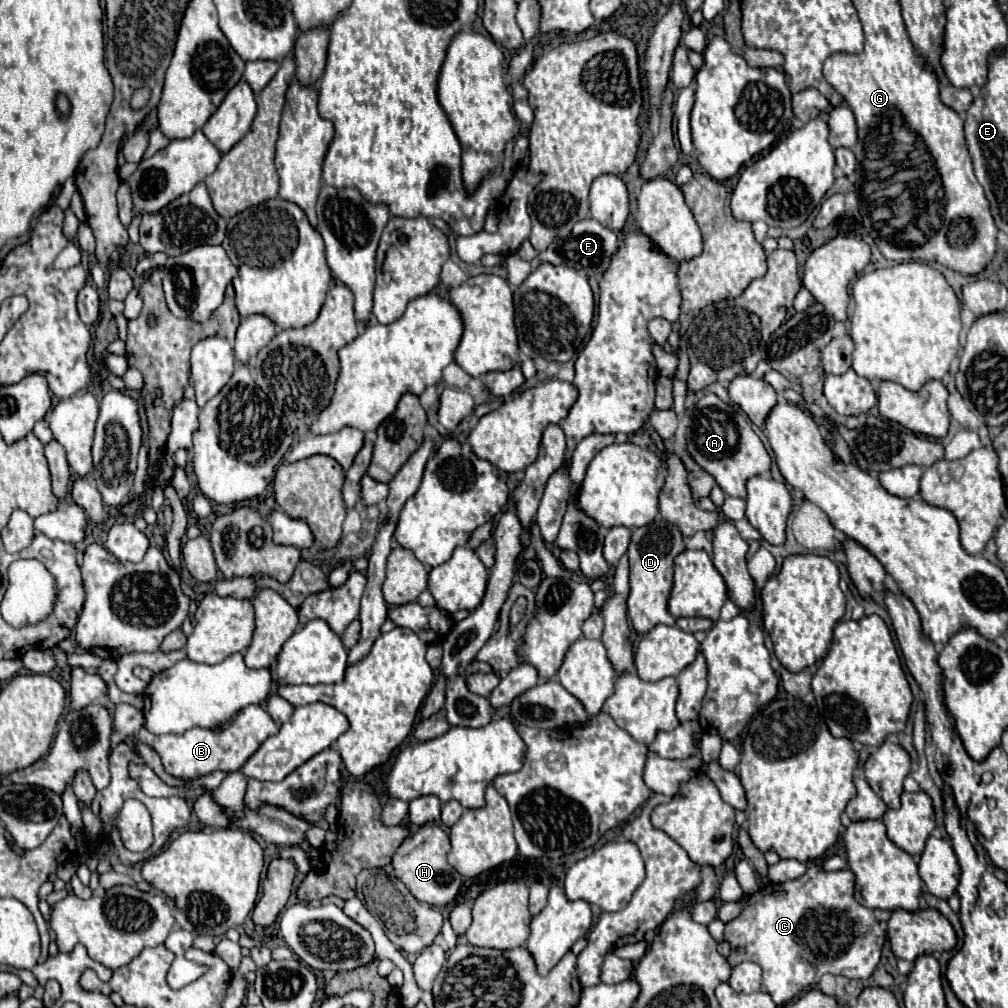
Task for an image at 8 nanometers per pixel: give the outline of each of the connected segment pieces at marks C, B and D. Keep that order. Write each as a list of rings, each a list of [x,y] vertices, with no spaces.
[[[810,864],[808,872],[802,878],[788,880],[784,884],[768,884],[760,888],[756,894],[750,894],[748,906],[742,910],[742,914],[726,924],[724,940],[732,948],[728,956],[730,966],[736,966],[744,960],[760,964],[764,970],[762,990],[768,992],[778,1006],[790,1002],[808,988],[816,988],[816,984],[824,974],[840,974],[858,980],[870,978],[870,974],[880,962],[880,952],[886,940],[886,932],[874,918],[874,912],[856,902],[854,880],[856,878],[852,870],[824,872],[820,870],[820,866]]]
[[[246,706],[244,710],[240,710],[240,714],[236,714],[236,718],[232,718],[232,722],[228,726],[216,728],[216,730],[200,730],[200,728],[192,728],[182,736],[156,736],[150,734],[144,726],[138,732],[140,742],[148,744],[152,750],[156,750],[162,758],[164,770],[176,778],[182,780],[194,780],[200,776],[206,776],[214,770],[222,770],[222,772],[236,772],[240,770],[246,760],[260,748],[260,744],[278,732],[278,726],[274,724],[274,720],[270,718],[270,714],[258,706]]]
[[[656,516],[656,520],[648,526],[632,530],[632,542],[628,548],[630,556],[630,598],[628,598],[628,616],[638,634],[648,634],[656,624],[672,626],[676,620],[668,612],[668,598],[672,590],[672,568],[674,558],[684,550],[684,538],[680,530],[664,518]]]

